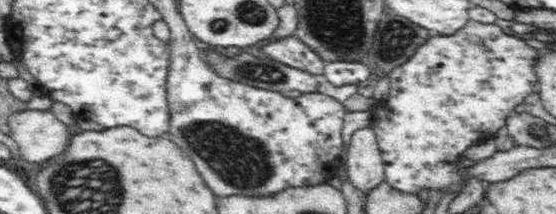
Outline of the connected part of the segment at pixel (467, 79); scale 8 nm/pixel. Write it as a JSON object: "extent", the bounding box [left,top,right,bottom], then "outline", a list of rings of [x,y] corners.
{"extent":[373,21,539,194],"outline":[[[470,21],[466,23],[466,27],[462,27],[462,31],[456,31],[454,35],[436,35],[428,37],[418,49],[416,53],[410,57],[410,60],[400,67],[392,69],[388,72],[389,77],[389,94],[386,99],[386,107],[388,107],[388,115],[386,115],[386,123],[374,123],[373,131],[377,138],[377,144],[380,148],[382,163],[384,165],[384,181],[392,188],[402,191],[404,194],[418,193],[420,189],[434,189],[434,191],[456,191],[460,193],[463,189],[464,179],[460,177],[460,173],[456,169],[442,169],[442,165],[452,165],[456,163],[462,155],[462,151],[466,151],[470,145],[482,143],[492,139],[492,136],[498,130],[506,126],[506,117],[514,113],[516,105],[523,104],[525,98],[534,92],[535,82],[535,63],[539,59],[538,51],[530,45],[526,45],[523,39],[518,39],[512,35],[506,35],[498,25],[484,25],[478,21]]]}

